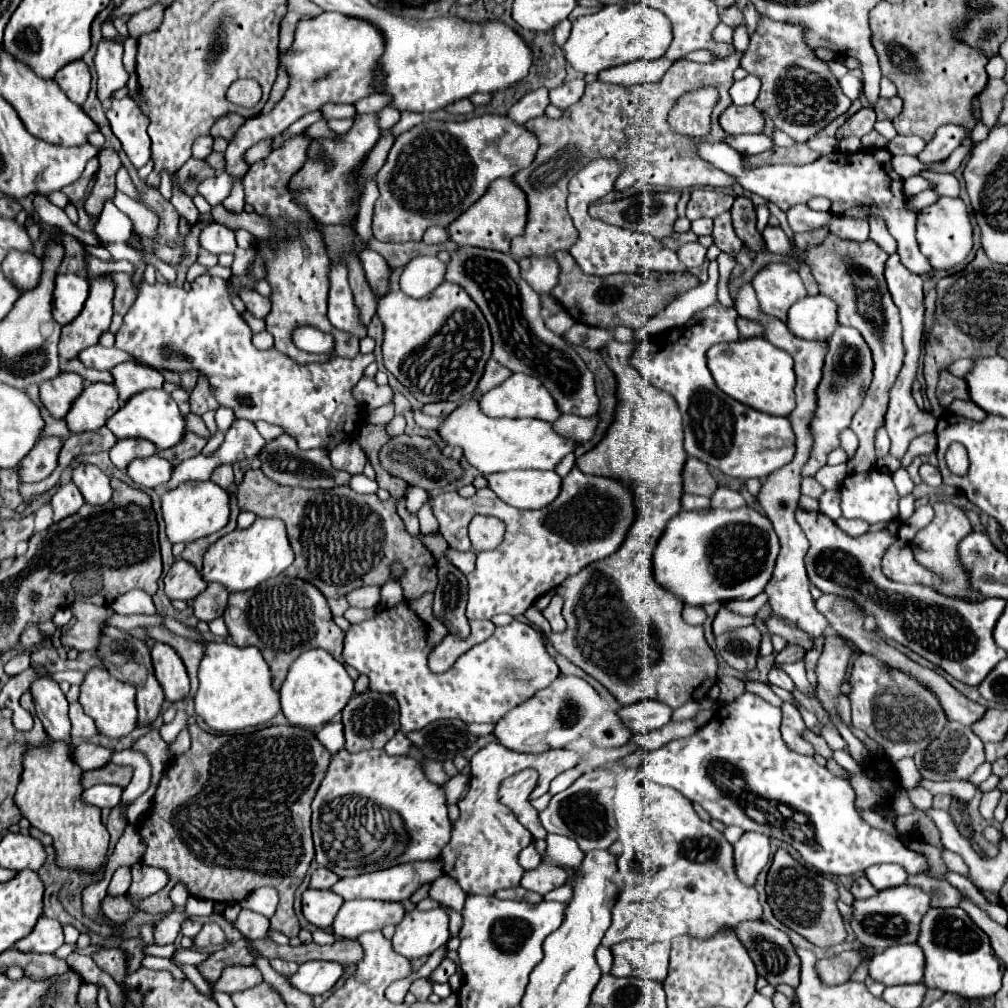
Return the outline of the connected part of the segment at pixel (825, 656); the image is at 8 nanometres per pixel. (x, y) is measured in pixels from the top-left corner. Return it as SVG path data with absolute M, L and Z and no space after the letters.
M828 636L824 638L824 652L818 660L818 668L816 668L816 688L820 694L820 700L824 704L826 710L836 712L834 710L834 696L838 696L838 688L840 682L846 678L846 670L850 664L854 650L852 646L848 646L848 642L840 636Z

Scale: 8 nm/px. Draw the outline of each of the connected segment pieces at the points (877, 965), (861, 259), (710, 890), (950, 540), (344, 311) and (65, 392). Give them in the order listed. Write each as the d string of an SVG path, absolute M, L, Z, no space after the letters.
M918 944L892 946L884 952L878 952L870 962L870 976L884 986L896 984L916 984L924 980L924 954Z
M828 238L820 244L810 248L804 254L804 262L812 268L812 274L820 286L820 294L832 298L838 304L838 322L842 326L856 328L866 344L872 350L874 360L874 380L870 388L866 390L864 402L858 408L858 412L852 418L850 428L860 440L860 448L856 456L848 462L848 472L866 472L872 470L876 464L874 454L874 434L882 426L886 408L888 408L888 390L892 388L892 382L896 380L902 360L904 360L904 346L902 346L902 326L898 310L888 294L886 282L884 282L884 264L888 260L888 254L876 246L876 242L840 242L840 238Z
M643 763L643 764L641 764L641 769L640 769L640 768L636 768L636 770L635 770L635 768L628 768L628 769L623 769L623 770L622 770L622 772L615 772L615 771L613 771L613 770L610 770L610 772L614 772L614 776L616 776L616 792L614 792L614 798L612 798L612 802L614 802L614 818L616 818L616 824L618 824L618 840L616 840L616 841L621 841L621 843L622 843L622 844L623 844L623 845L624 845L624 849L623 849L623 850L624 850L624 851L623 851L623 852L625 852L625 853L626 853L626 852L630 852L630 854L633 854L633 856L634 856L634 852L636 852L636 856L634 856L634 858L636 858L636 872L638 872L638 876L636 876L636 880L632 880L632 882L626 882L626 888L622 888L622 890L620 890L620 892L618 892L618 900L616 900L616 904L614 904L614 908L612 908L612 926L610 926L610 928L608 928L608 932L606 932L606 934L604 934L604 938L602 938L602 946L606 946L606 948L610 948L610 946L614 946L614 944L618 944L618 942L622 942L622 940L644 940L644 942L646 942L646 944L666 944L666 964L668 964L668 965L669 965L669 960L670 960L670 952L671 952L671 949L672 949L672 947L671 947L671 946L672 946L672 938L674 938L674 936L682 936L682 934L692 934L692 936L698 936L698 938L708 938L708 936L712 936L712 934L714 934L714 932L716 932L716 930L722 930L722 928L724 928L724 926L736 926L736 924L740 924L740 922L746 922L746 920L762 920L762 904L760 904L760 900L758 900L758 892L756 892L756 888L754 888L754 886L746 886L746 884L742 884L742 882L740 882L740 878L738 878L738 876L736 876L736 870L734 870L734 856L732 856L732 844L730 844L730 842L728 842L728 840L726 840L726 838L724 838L724 834L722 834L722 832L718 832L718 830L716 830L716 828L712 828L712 826L710 826L710 824L708 824L708 822L702 822L702 820L700 820L700 818L698 818L698 814L696 814L696 812L694 812L694 808L692 808L692 802L688 802L688 798L684 798L684 796L682 796L682 794L680 794L680 792L678 792L678 790L672 790L672 788L666 788L666 786L660 786L660 784L654 784L654 780L650 780L650 778L648 778L648 774L654 774L654 766L646 766L646 764L644 764L644 763Z
M934 502L932 506L934 506L934 520L924 530L920 530L916 534L916 538L908 544L910 550L914 552L916 562L942 578L940 586L932 586L938 594L944 594L950 598L964 598L970 602L984 600L986 596L972 588L970 574L968 574L968 570L964 570L964 566L960 566L960 558L958 558L958 544L962 542L962 538L972 534L972 524L970 524L968 516L964 514L962 508L958 508L950 502Z
M336 262L330 270L328 320L338 330L344 330L360 340L366 338L366 326L360 320L360 310L354 304L354 296L348 286L346 270L344 270L344 266L340 266L340 262Z
M62 372L52 382L44 382L40 386L40 400L50 410L52 416L64 418L72 406L72 402L82 394L84 378L74 372Z

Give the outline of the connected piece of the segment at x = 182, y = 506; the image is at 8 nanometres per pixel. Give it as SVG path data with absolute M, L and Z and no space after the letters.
M182 482L162 496L162 514L166 522L166 534L172 544L194 542L208 534L218 532L228 522L228 492L218 484L206 482Z

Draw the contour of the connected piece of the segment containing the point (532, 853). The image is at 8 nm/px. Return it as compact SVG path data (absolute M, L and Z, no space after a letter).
M532 844L526 846L524 850L520 850L520 854L518 854L518 864L520 864L524 870L536 868L536 866L540 864L540 854L538 854L538 850L536 850Z

